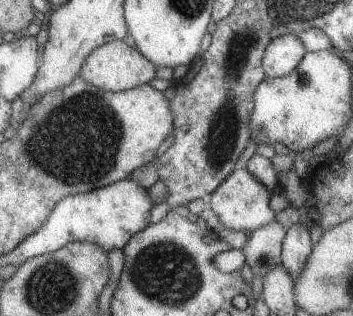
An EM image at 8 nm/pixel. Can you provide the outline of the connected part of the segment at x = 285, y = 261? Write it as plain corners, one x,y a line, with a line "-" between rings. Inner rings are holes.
302,217
301,222
286,229
280,252
280,264
293,282
303,272
307,257
311,252
309,223

